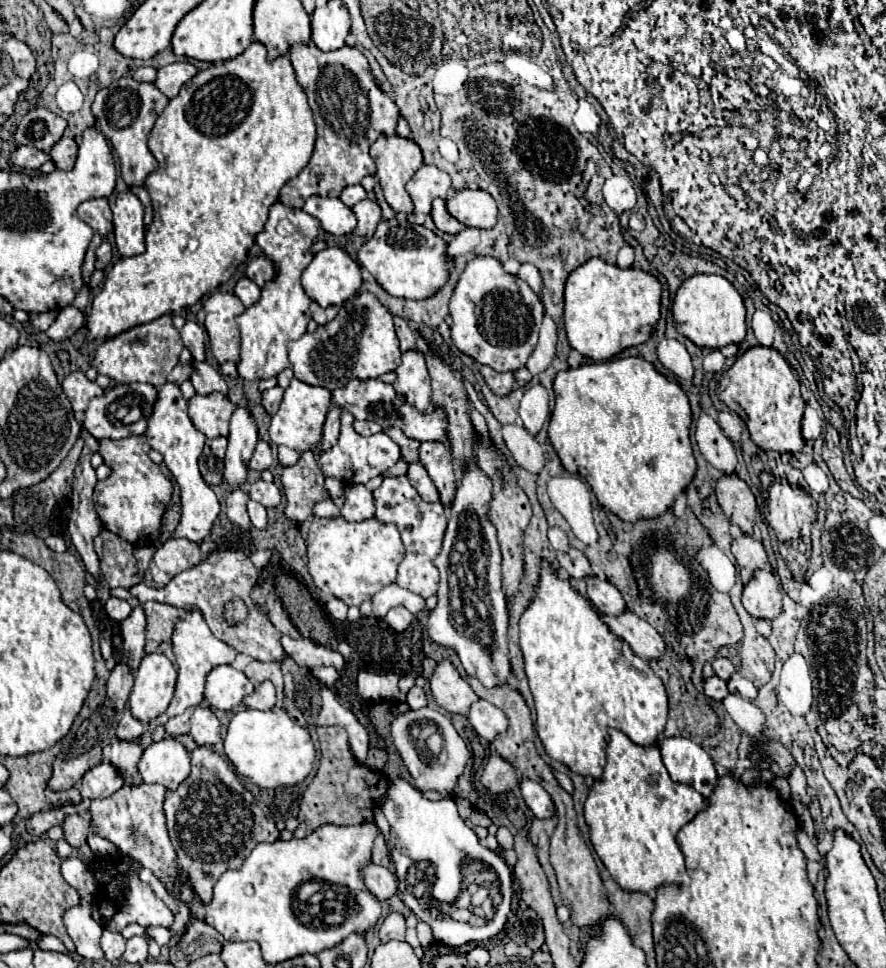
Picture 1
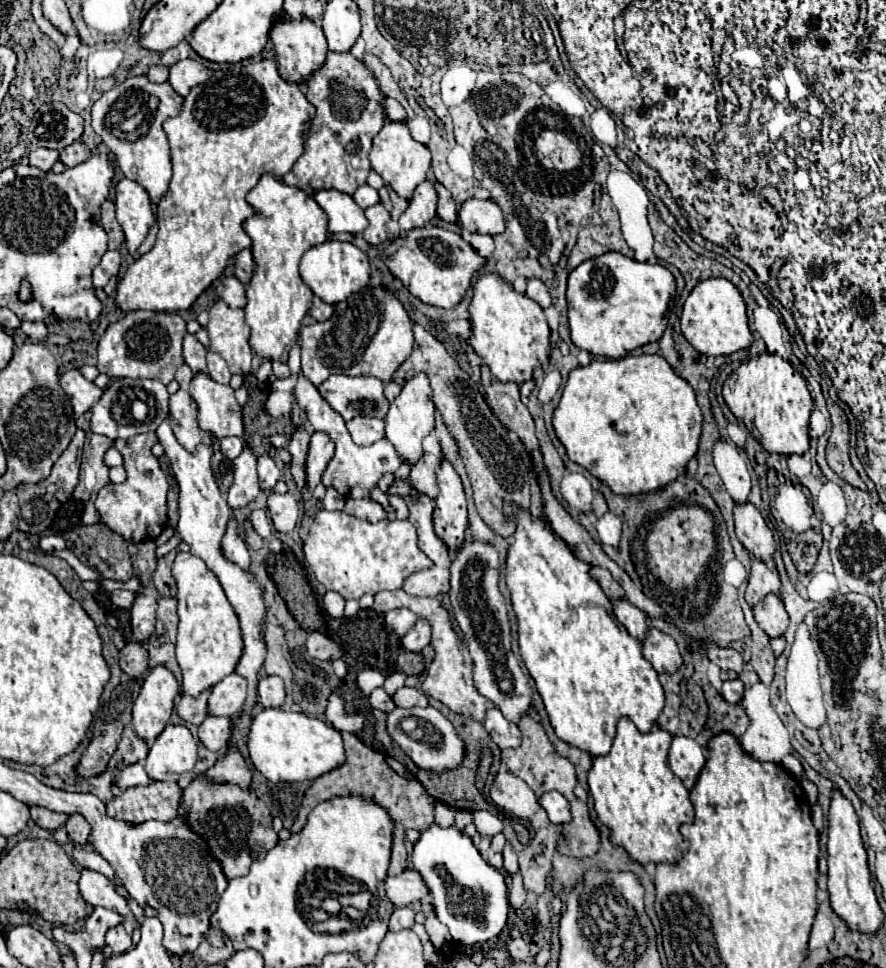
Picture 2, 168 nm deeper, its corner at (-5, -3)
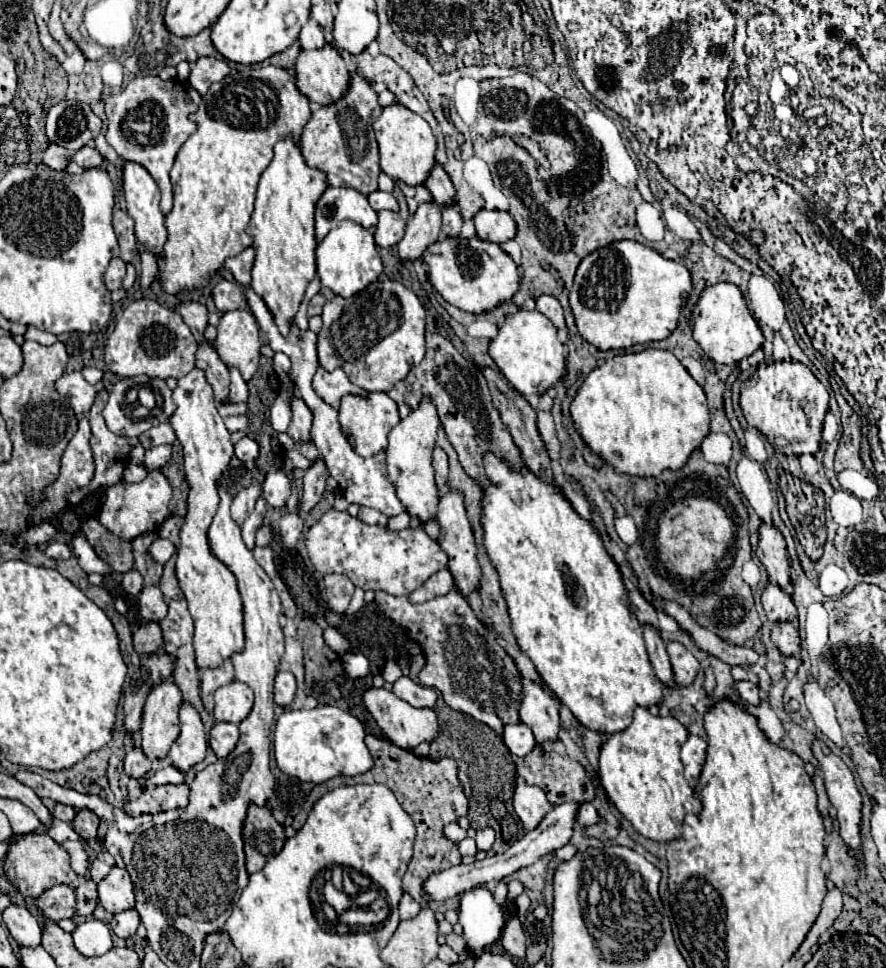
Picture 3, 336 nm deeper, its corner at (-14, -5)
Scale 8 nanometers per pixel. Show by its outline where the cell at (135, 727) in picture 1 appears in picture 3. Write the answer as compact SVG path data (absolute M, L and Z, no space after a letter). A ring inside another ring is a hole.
M133 749L131 753L127 753L125 757L125 773L129 777L135 777L135 779L141 779L145 777L147 773L151 771L151 761L145 757L145 753L141 749Z

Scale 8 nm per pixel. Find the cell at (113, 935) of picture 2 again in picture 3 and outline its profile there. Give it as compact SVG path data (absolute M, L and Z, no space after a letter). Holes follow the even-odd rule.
M127 909L127 911L119 911L109 919L109 927L111 931L121 937L121 939L129 939L137 933L139 927L139 913L135 909Z

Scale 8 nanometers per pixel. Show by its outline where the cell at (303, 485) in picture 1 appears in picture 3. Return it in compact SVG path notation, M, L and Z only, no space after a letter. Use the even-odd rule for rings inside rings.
M291 397L289 401L289 407L291 407L291 423L289 423L289 435L295 439L295 441L309 441L309 431L311 431L311 409L305 405L305 401L301 397Z

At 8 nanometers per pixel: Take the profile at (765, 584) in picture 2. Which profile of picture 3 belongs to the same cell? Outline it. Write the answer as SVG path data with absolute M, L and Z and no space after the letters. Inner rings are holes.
M771 581L763 591L763 609L771 623L797 619L797 609L795 609L791 597L787 593L783 593L783 589L779 589L779 585L775 585Z

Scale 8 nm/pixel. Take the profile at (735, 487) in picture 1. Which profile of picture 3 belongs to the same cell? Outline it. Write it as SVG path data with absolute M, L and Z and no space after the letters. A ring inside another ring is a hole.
M761 523L759 529L759 547L757 557L765 565L769 577L773 583L777 583L781 589L787 589L791 583L791 565L787 561L787 547L781 531L773 525Z

